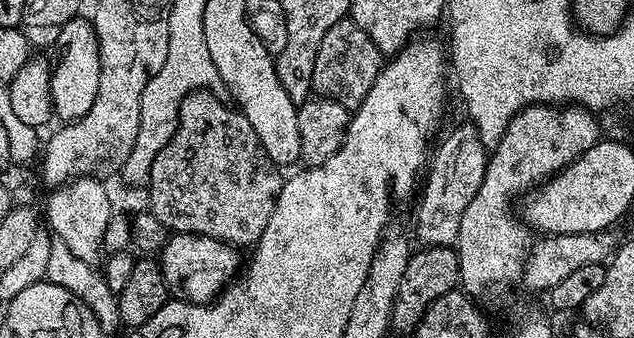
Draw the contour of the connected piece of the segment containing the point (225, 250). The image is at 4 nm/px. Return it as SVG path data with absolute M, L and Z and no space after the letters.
M173 233L159 254L161 274L165 276L165 284L174 294L180 295L184 300L191 301L195 305L204 305L220 297L221 290L238 276L243 265L243 257L241 261L241 257L237 253L240 252L234 246L224 245L219 239L211 239L207 235Z

